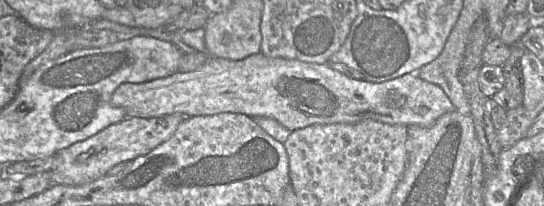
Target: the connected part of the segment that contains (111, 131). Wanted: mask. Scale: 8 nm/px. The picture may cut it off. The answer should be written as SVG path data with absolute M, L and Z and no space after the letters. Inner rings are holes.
M170 114L159 118L126 117L92 137L58 151L55 154L54 168L50 172L52 183L79 186L107 175L113 166L121 162L131 162L167 141L187 118L190 117L183 114Z

